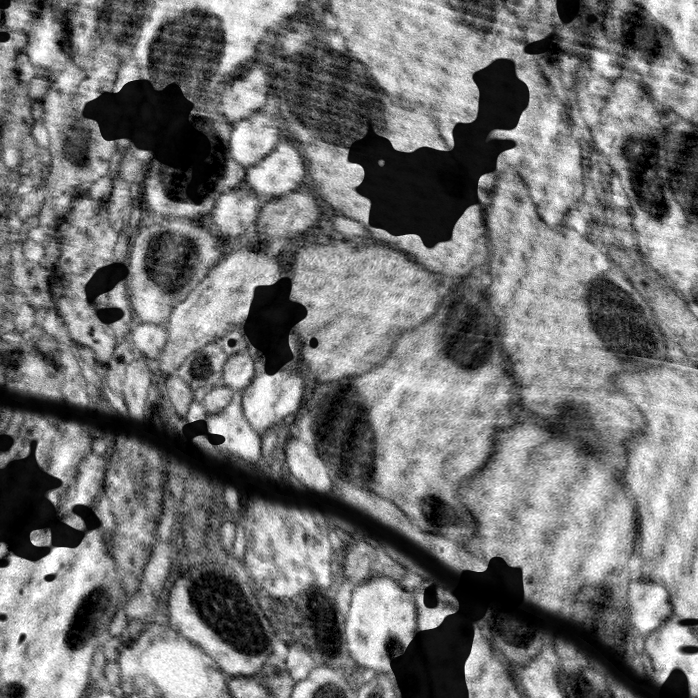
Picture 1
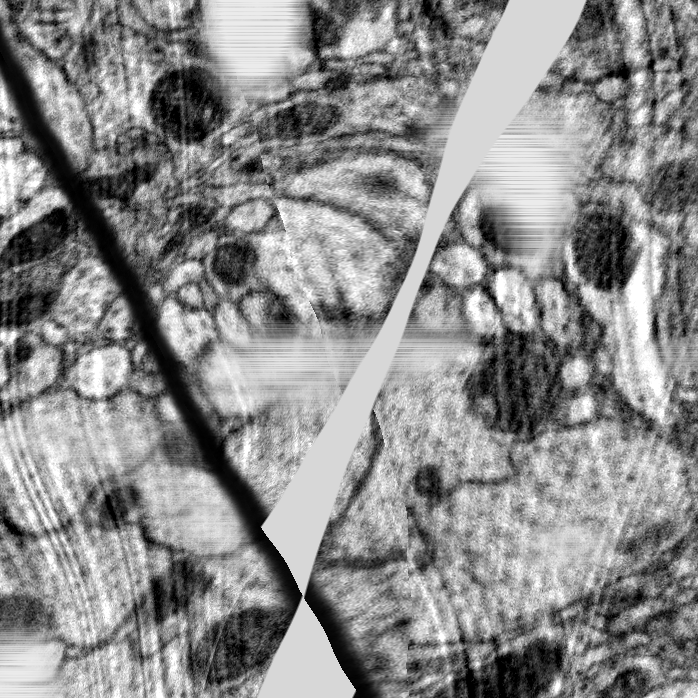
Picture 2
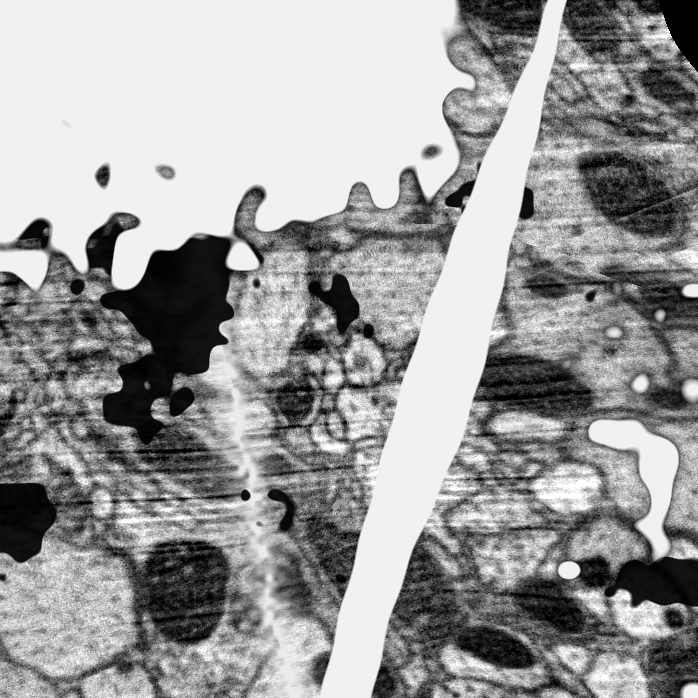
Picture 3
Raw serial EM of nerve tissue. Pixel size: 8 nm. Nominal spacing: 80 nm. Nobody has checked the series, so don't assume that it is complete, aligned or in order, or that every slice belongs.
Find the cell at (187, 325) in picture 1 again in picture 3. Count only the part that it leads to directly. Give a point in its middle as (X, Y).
(278, 302)

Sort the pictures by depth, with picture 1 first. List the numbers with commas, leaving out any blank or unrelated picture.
1, 2, 3

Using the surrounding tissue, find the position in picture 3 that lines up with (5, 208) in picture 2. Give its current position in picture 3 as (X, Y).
(487, 693)

